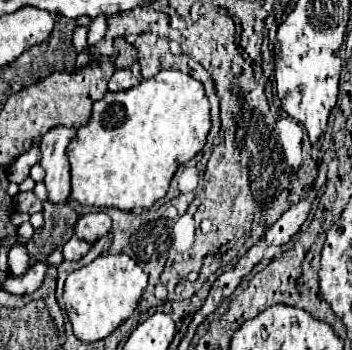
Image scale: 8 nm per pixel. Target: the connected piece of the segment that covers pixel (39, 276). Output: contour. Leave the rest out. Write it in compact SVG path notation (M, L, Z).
M37 263L27 273L23 273L21 277L7 277L1 283L1 289L15 293L15 295L31 295L35 289L41 287L45 271L47 271L45 263Z

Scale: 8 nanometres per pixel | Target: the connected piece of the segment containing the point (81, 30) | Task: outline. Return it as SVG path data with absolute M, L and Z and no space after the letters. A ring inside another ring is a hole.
M77 27L77 29L73 31L73 43L75 43L75 49L77 49L77 51L91 49L89 43L87 43L87 27Z

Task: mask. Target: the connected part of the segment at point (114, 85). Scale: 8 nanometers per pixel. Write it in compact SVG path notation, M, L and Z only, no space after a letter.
M115 69L113 77L109 79L109 91L127 91L139 85L139 79L129 69Z

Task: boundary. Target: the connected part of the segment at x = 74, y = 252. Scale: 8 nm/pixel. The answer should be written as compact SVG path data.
M71 237L65 245L63 245L63 249L61 249L61 253L63 253L63 259L67 259L67 261L77 261L77 259L81 259L87 251L89 251L89 243L87 241L83 241L83 239L79 239L79 237Z

